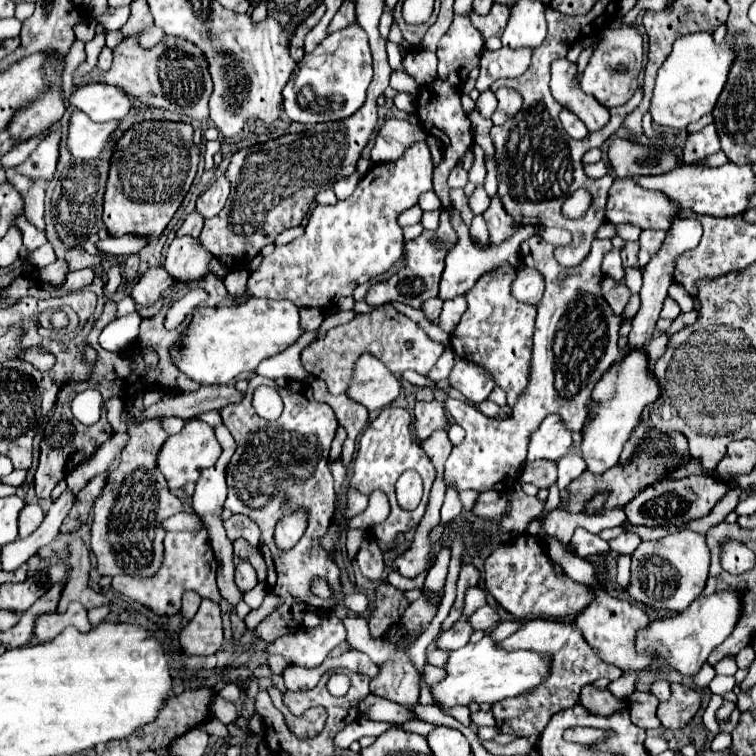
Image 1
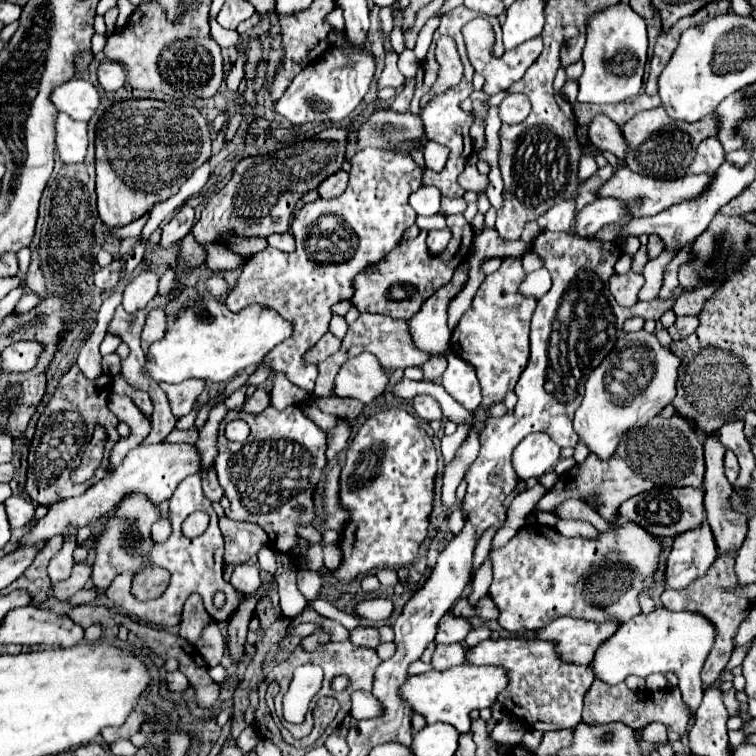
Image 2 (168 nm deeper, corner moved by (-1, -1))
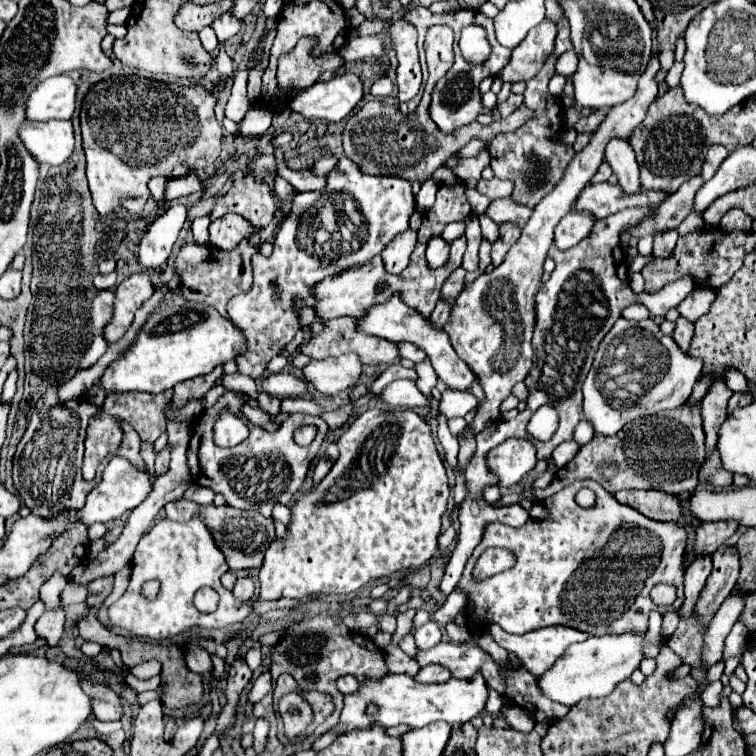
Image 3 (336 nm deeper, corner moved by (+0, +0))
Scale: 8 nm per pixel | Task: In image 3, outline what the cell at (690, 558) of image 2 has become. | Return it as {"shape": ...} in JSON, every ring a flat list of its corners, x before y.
{"shape":[[712,521,712,523,702,523,696,529,696,553,700,551,716,551,722,543,726,543,736,531,740,523,738,521]]}

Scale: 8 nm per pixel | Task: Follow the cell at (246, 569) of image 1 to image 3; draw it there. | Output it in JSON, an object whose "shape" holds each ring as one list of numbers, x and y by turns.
{"shape":[[240,577,232,593,234,593,236,599,242,599,242,601,252,599,252,597,254,597,254,583,252,583,252,579,248,579,248,577]]}

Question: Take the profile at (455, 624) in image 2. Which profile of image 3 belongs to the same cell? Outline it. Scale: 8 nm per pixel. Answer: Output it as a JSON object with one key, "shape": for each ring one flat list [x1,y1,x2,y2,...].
{"shape":[[428,621,426,625,422,625,420,629,414,631,414,641,416,641,416,647,418,649,430,649,434,647,438,641,440,641,440,629,434,621]]}

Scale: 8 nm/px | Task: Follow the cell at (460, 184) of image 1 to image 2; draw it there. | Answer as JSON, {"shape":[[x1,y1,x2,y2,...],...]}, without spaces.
{"shape":[[471,156,465,164,465,170,459,174,459,186,463,190,471,190,471,192,481,192,487,188,487,176,479,174,477,168,475,168,475,162,477,158]]}

